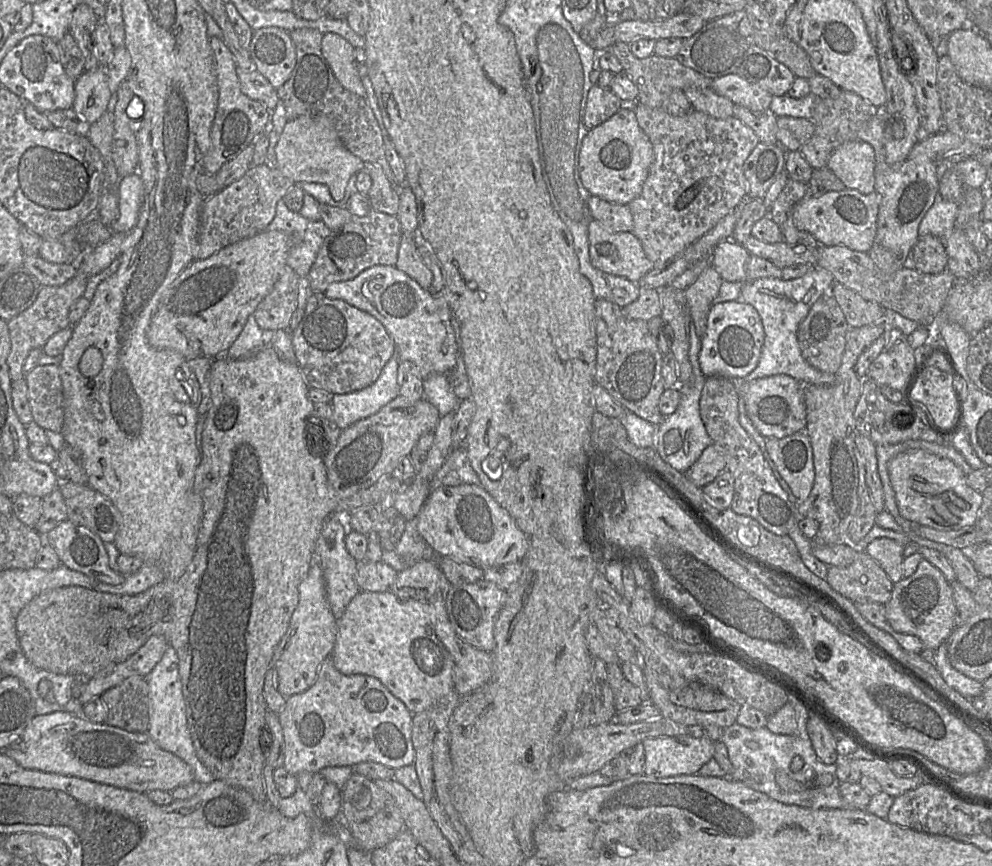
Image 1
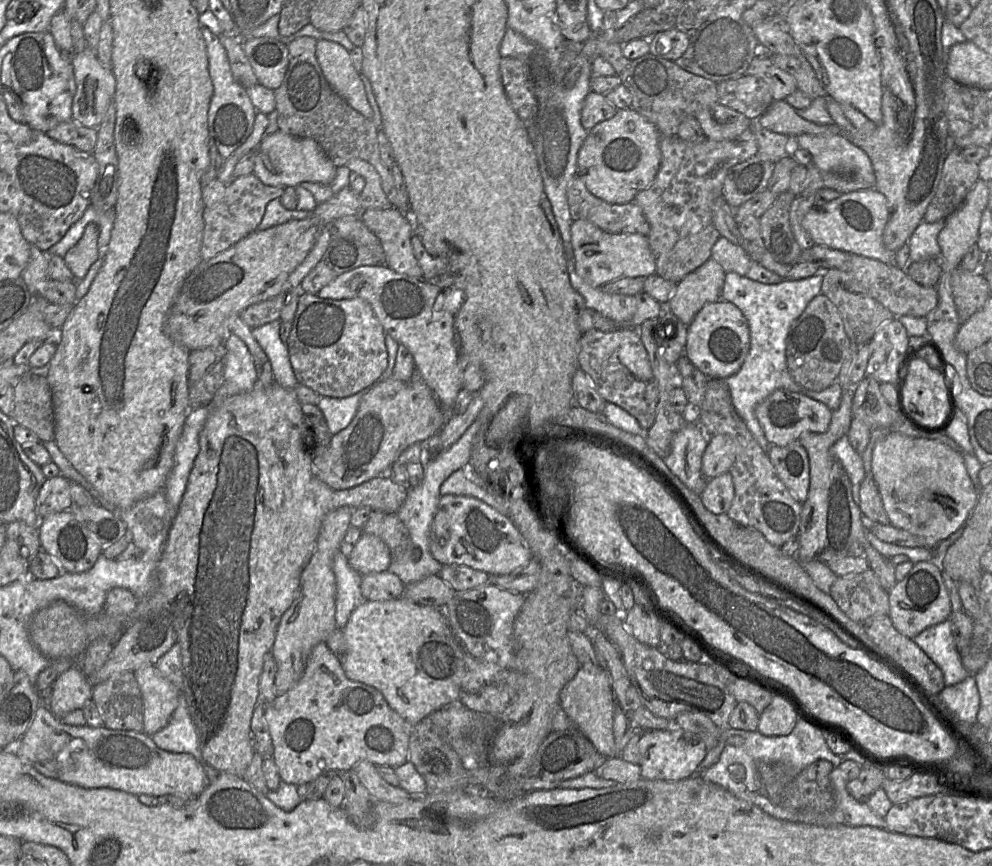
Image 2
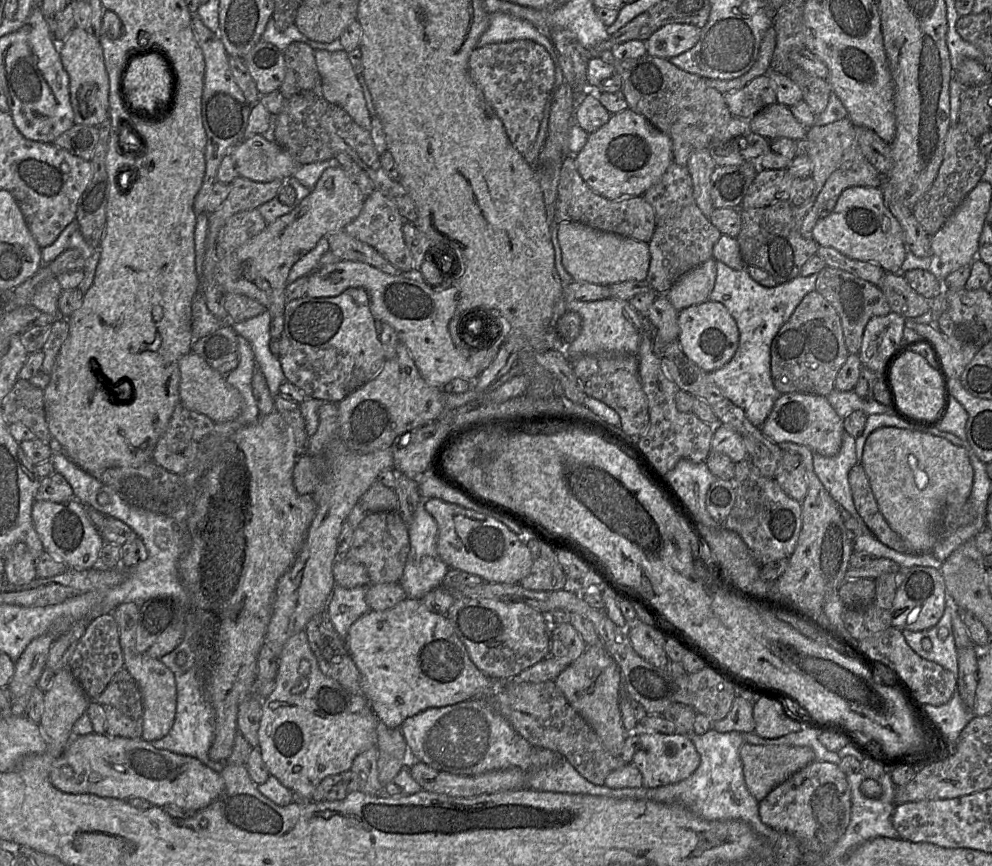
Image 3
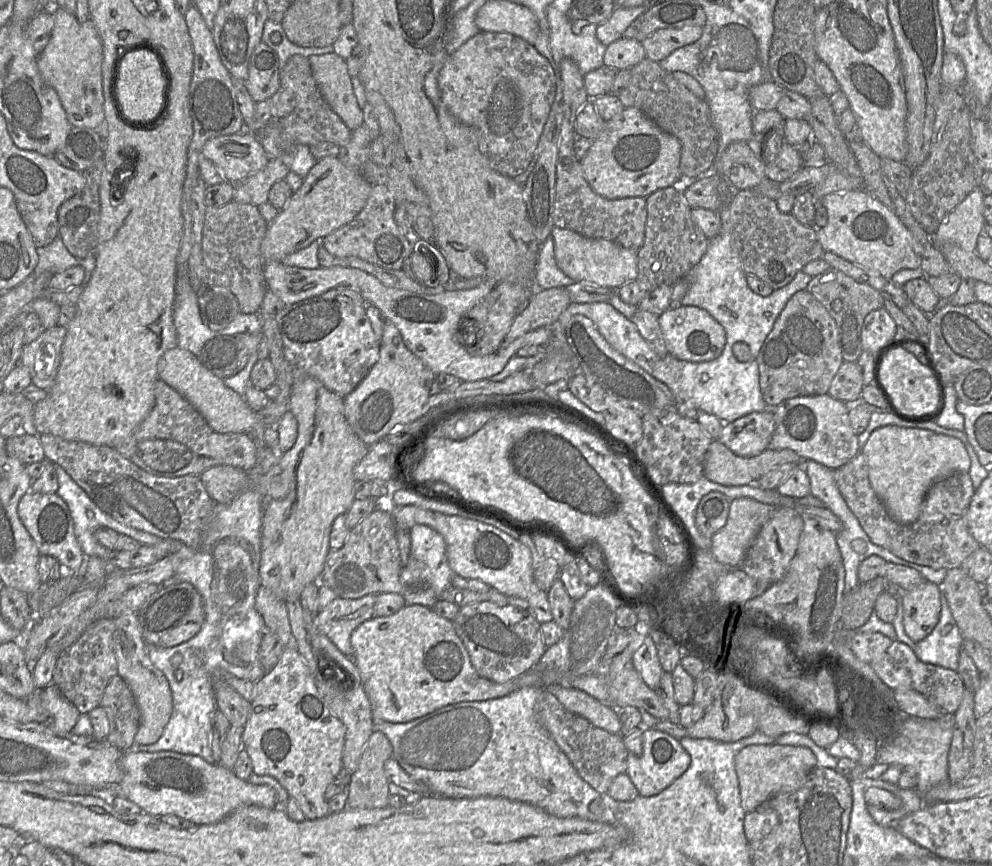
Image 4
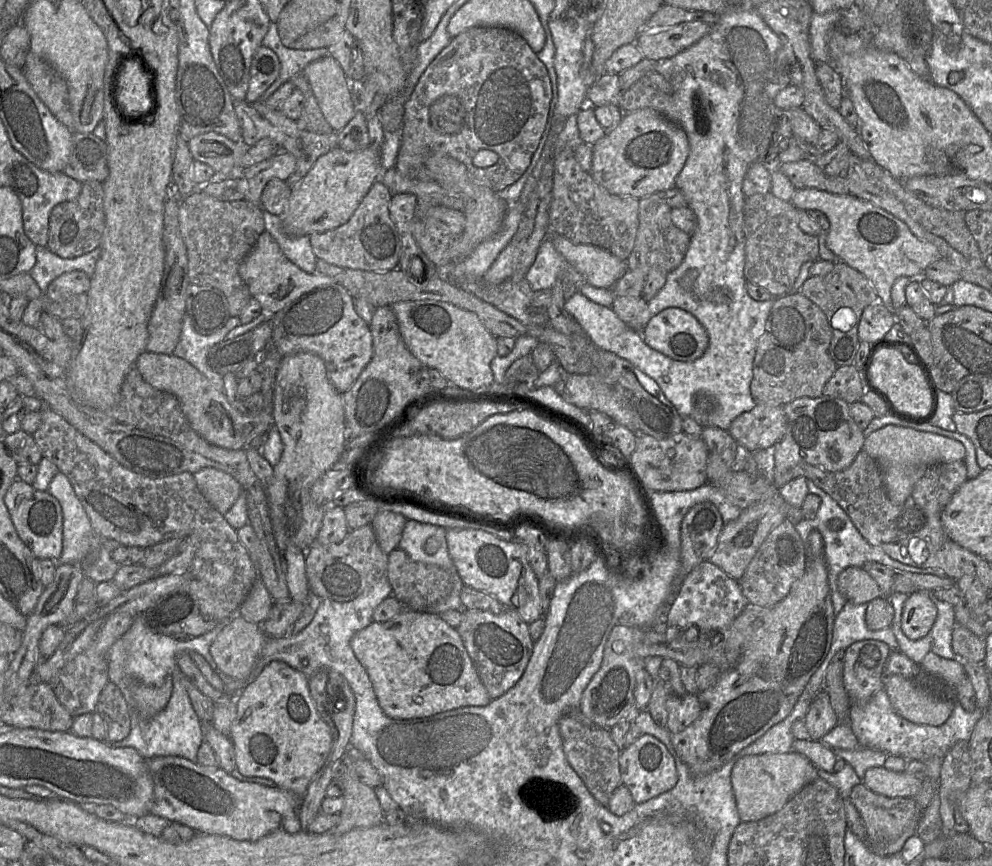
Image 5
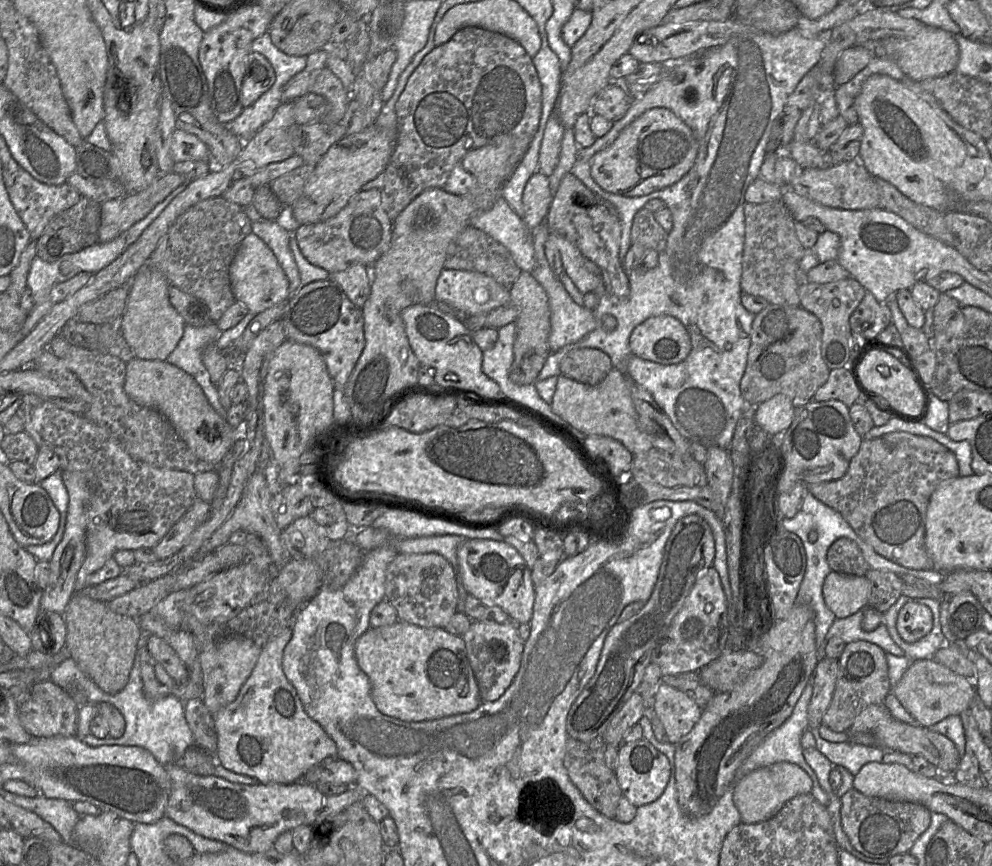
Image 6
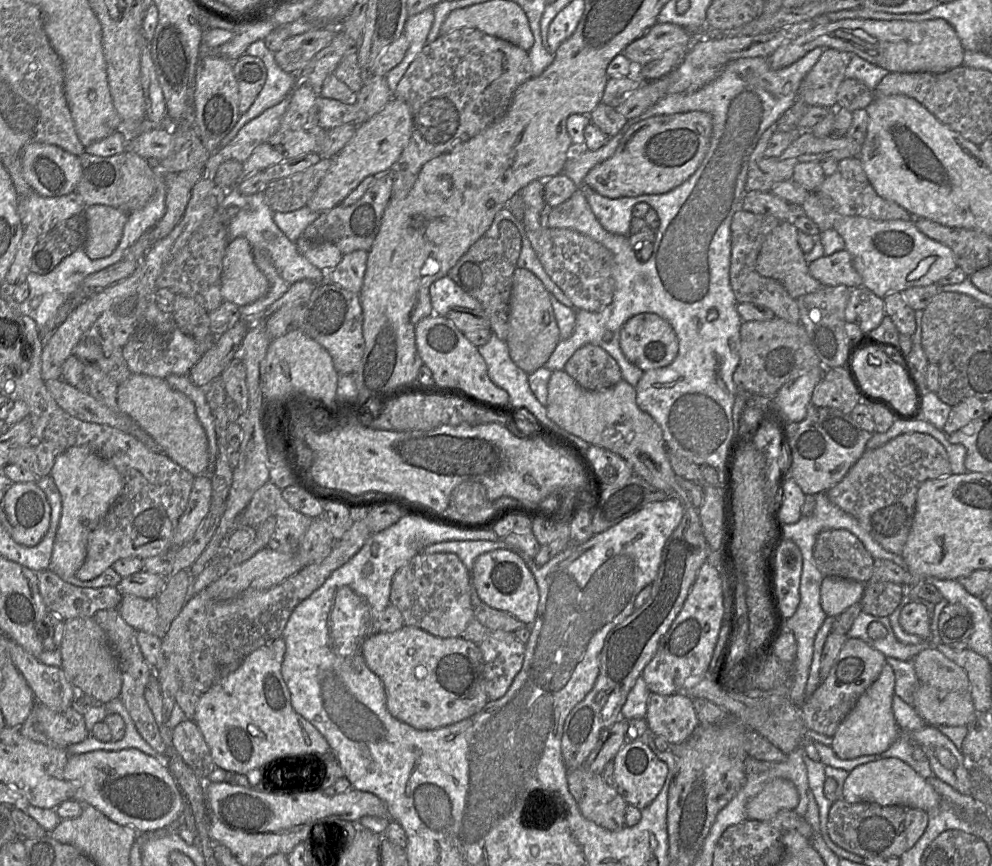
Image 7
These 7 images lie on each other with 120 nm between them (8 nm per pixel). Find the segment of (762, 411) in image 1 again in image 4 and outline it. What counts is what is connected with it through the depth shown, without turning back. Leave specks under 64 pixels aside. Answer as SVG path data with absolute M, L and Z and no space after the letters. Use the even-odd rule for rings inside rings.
M828 393L793 397L771 408L776 426L768 448L791 449L800 457L831 469L842 467L860 452L858 435L850 424L846 403Z

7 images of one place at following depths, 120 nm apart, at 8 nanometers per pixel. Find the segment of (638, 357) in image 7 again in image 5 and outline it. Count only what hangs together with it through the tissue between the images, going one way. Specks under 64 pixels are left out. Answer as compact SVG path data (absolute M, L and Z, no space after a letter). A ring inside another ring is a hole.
M670 307L653 316L642 331L645 343L654 350L677 361L691 362L700 358L708 348L709 337L705 327L686 310Z

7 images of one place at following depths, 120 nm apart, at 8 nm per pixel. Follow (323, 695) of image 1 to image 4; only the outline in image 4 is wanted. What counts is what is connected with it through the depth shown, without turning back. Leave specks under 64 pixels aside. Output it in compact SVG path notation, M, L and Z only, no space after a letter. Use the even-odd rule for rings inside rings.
M261 585L255 596L255 608L267 629L279 636L284 649L276 666L254 684L251 711L242 732L242 748L250 757L253 773L274 777L297 801L305 819L324 818L331 813L325 790L343 767L346 727L330 711L297 650L285 602Z

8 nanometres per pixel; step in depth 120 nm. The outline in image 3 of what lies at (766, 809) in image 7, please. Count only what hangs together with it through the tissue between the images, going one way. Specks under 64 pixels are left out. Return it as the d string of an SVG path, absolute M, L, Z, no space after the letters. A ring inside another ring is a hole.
M745 743L741 746L739 754L746 787L758 802L764 799L776 786L815 760L813 750L801 746L764 746Z

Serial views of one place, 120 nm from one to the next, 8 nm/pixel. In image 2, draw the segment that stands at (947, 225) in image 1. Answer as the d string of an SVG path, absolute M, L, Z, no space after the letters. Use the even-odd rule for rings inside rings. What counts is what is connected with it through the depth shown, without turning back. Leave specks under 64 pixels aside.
M946 219L928 223L921 221L909 238L909 259L912 262L936 259L940 255L937 237L945 226Z

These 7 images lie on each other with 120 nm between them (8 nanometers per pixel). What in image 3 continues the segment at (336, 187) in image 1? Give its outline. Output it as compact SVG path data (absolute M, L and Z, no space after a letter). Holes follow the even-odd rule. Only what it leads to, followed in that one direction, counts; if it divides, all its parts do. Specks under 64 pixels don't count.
M263 135L241 141L228 155L234 160L239 177L262 183L276 179L286 181L301 165Z

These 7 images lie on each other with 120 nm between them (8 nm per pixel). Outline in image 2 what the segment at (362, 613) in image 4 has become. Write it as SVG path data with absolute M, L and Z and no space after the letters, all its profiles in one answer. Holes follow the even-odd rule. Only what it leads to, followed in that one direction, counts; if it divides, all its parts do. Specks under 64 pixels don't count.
M339 550L333 558L336 578L335 621L337 628L343 630L355 608L364 600L361 592L362 576L353 569L348 558Z

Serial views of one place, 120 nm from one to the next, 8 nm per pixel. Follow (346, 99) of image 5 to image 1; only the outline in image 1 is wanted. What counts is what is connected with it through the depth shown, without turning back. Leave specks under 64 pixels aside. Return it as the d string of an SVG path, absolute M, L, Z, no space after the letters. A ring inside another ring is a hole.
M328 32L323 34L321 50L339 83L366 99L366 90L356 67L354 47L340 35Z

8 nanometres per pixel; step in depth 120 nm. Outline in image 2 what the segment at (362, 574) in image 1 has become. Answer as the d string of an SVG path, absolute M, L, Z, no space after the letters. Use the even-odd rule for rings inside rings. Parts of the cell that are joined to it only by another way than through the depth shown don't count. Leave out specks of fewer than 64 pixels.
M389 570L362 576L361 592L364 600L380 601L403 596L405 585Z

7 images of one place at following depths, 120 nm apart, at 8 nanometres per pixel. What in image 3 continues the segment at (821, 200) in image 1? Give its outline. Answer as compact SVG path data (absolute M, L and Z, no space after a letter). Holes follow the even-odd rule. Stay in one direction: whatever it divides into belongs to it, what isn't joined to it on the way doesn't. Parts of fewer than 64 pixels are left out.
M875 187L845 189L831 214L819 218L812 236L819 246L832 247L849 258L878 264L885 272L899 273L908 252L899 222L886 206L882 190Z

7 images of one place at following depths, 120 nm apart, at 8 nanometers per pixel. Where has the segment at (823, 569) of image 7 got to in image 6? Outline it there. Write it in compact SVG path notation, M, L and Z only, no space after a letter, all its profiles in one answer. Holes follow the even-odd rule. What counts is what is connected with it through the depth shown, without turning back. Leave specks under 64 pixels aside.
M839 538L827 551L827 562L833 572L866 576L871 569L857 543L849 538Z

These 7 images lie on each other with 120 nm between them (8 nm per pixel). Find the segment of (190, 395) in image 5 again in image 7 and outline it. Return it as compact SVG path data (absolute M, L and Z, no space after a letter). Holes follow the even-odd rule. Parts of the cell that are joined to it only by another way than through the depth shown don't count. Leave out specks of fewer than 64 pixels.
M131 373L118 386L119 410L134 420L157 443L163 453L194 476L210 474L210 458L206 432L193 402L174 390L166 378Z

